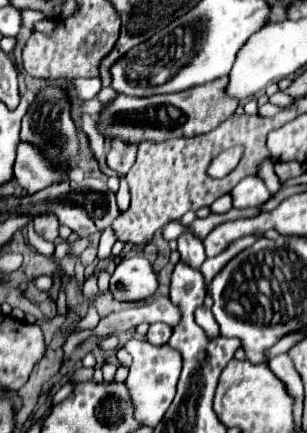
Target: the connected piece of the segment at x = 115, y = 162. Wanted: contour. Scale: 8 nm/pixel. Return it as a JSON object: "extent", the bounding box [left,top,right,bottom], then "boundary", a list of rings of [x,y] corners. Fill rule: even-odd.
{"extent":[106,139,136,175],"boundary":[[[112,139],[110,145],[112,145],[112,149],[106,157],[108,167],[114,169],[116,173],[126,175],[130,171],[130,167],[134,165],[134,161],[136,161],[136,145],[126,145],[120,139]]]}

